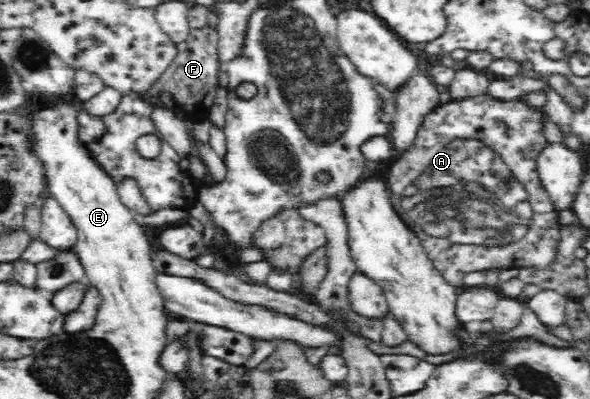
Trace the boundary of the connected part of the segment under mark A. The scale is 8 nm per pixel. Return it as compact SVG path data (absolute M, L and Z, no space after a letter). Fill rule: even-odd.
M474 96L463 102L452 100L425 113L412 145L391 164L385 183L392 207L407 219L429 260L449 284L461 286L465 274L475 270L495 266L541 268L555 260L560 229L558 211L536 171L538 152L548 142L541 130L543 118L539 109L523 102L501 102L491 96Z

